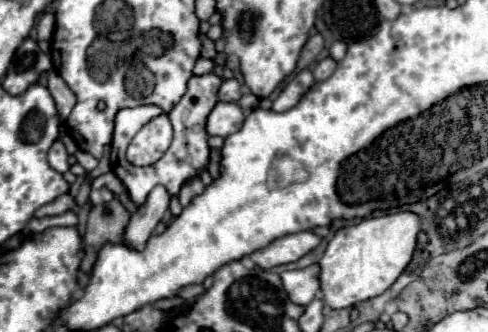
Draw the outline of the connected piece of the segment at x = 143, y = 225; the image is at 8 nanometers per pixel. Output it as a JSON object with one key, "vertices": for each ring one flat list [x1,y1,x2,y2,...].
{"vertices":[[156,186,146,198,146,202,132,216,124,232,124,242,136,250,142,250,146,240,152,236,156,224,162,220,164,212,168,210,168,204,170,204,170,194,166,192,164,186]]}

